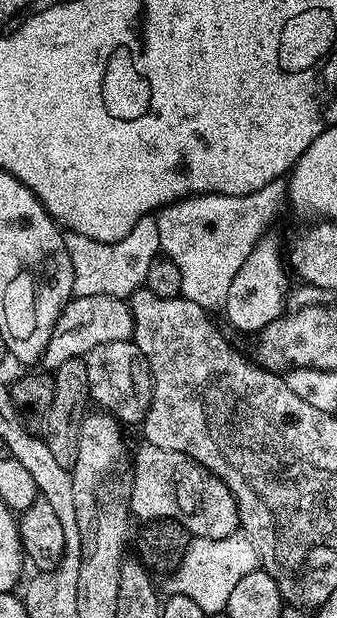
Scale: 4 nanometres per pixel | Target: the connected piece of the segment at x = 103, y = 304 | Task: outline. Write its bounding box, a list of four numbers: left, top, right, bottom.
[42,296,133,370]

